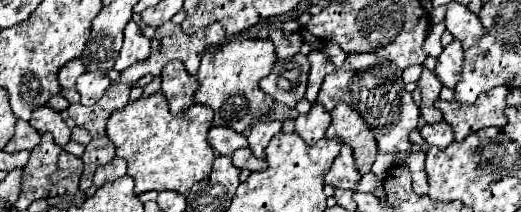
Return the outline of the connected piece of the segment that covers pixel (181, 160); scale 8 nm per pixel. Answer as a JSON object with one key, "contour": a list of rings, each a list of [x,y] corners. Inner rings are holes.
{"contour":[[[157,92],[115,110],[107,122],[107,136],[117,146],[117,156],[125,158],[129,164],[127,174],[135,180],[135,194],[147,190],[175,190],[187,194],[193,184],[209,176],[213,170],[215,150],[207,142],[211,126],[213,110],[209,106],[193,104],[179,114],[171,114],[163,92]]]}

